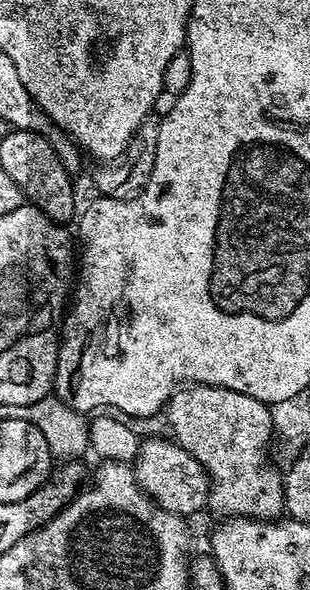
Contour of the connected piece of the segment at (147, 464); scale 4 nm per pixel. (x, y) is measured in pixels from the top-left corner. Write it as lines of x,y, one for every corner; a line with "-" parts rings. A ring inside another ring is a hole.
168,438
143,439
134,459
134,467
140,487
164,510
188,518
190,514
205,509
210,487
208,474
198,460
188,451
182,450
175,441

